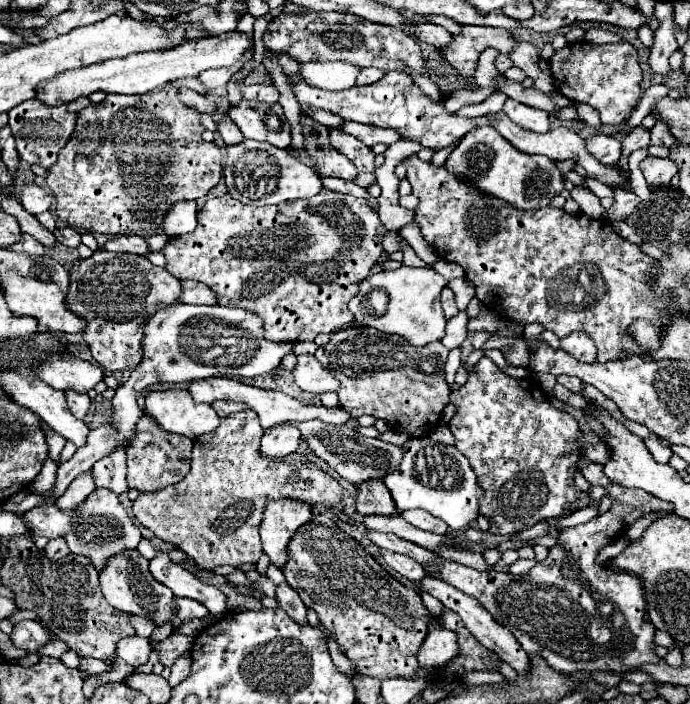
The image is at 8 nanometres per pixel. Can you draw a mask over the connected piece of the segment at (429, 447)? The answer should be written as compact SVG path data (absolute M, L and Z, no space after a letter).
M428 436L414 438L404 444L404 460L400 468L390 472L384 478L384 484L388 486L400 512L422 508L432 516L444 520L450 530L470 528L480 514L478 502L484 498L482 488L478 486L476 474L470 468L466 456L462 456L456 446L436 444Z

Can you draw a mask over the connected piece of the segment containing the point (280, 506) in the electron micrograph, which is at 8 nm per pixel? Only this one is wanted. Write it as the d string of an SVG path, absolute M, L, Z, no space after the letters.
M296 500L268 502L264 510L264 520L260 524L260 538L264 552L276 568L282 568L288 558L286 546L294 532L312 518L310 506Z

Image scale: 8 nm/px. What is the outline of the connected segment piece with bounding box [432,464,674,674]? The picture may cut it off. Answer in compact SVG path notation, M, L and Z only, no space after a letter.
M588 464L586 468L582 468L582 474L592 486L606 488L606 494L612 498L610 510L600 516L594 516L586 524L560 530L558 544L548 548L548 558L544 562L538 562L528 574L510 576L506 572L496 572L496 570L478 572L474 568L460 566L450 560L438 562L432 570L440 580L444 580L444 582L456 586L458 590L462 590L464 594L476 598L494 616L494 620L500 626L508 628L516 636L516 640L522 644L522 648L530 656L544 658L548 662L548 666L554 668L556 672L572 674L576 670L600 670L600 672L624 674L630 670L640 670L644 664L656 664L662 660L654 650L656 628L646 618L646 600L644 600L642 580L630 572L614 570L614 568L606 566L606 562L598 564L596 558L604 546L614 542L614 534L616 534L616 540L622 538L626 534L626 530L640 516L650 514L650 512L672 512L674 508L670 506L670 502L664 502L640 488L624 488L624 486L610 482L604 474L602 464Z

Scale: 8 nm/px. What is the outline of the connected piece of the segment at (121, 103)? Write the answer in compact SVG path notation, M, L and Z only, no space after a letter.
M168 84L140 96L108 94L100 104L84 108L78 114L74 136L96 138L70 138L60 150L56 164L46 172L46 186L56 196L58 218L72 228L110 236L160 234L172 204L206 196L222 176L222 150L216 142L204 142L202 132L204 126L200 124L200 114L182 104L178 100L178 88Z

